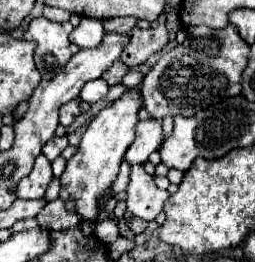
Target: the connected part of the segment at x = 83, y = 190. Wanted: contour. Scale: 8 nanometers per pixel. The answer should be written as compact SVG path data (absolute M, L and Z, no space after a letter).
M127 93L113 105L105 107L87 127L85 135L81 137L81 145L77 153L67 161L67 169L59 177L61 181L61 193L59 199L73 201L75 213L79 215L95 215L97 217L97 199L107 189L111 189L117 173L119 163L123 161L125 149L133 143L135 137L135 125L137 125L137 111L141 109L141 95Z

